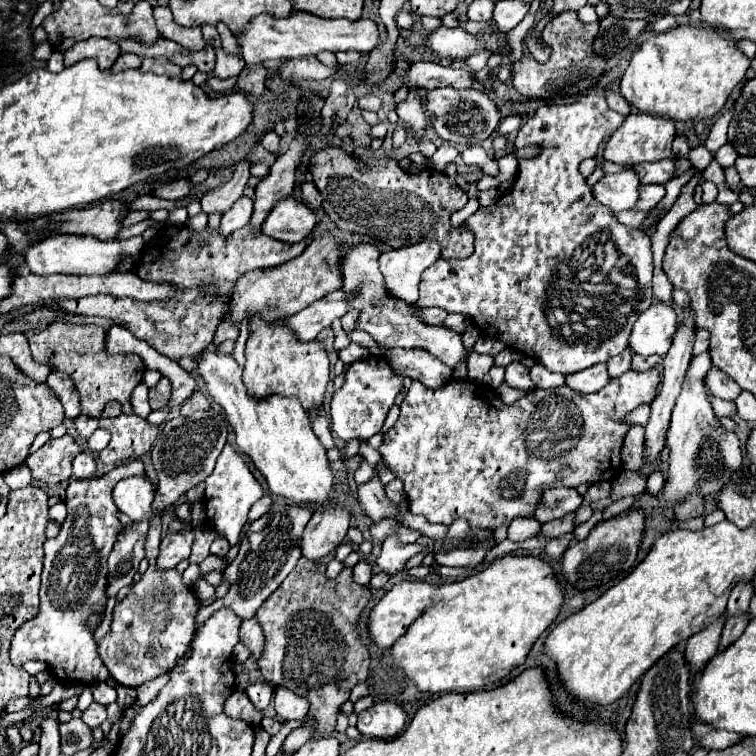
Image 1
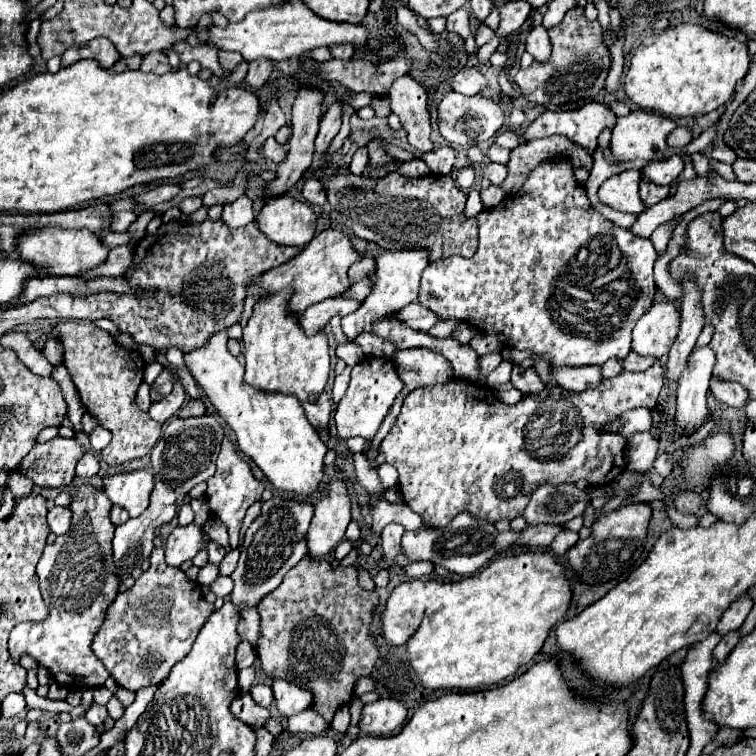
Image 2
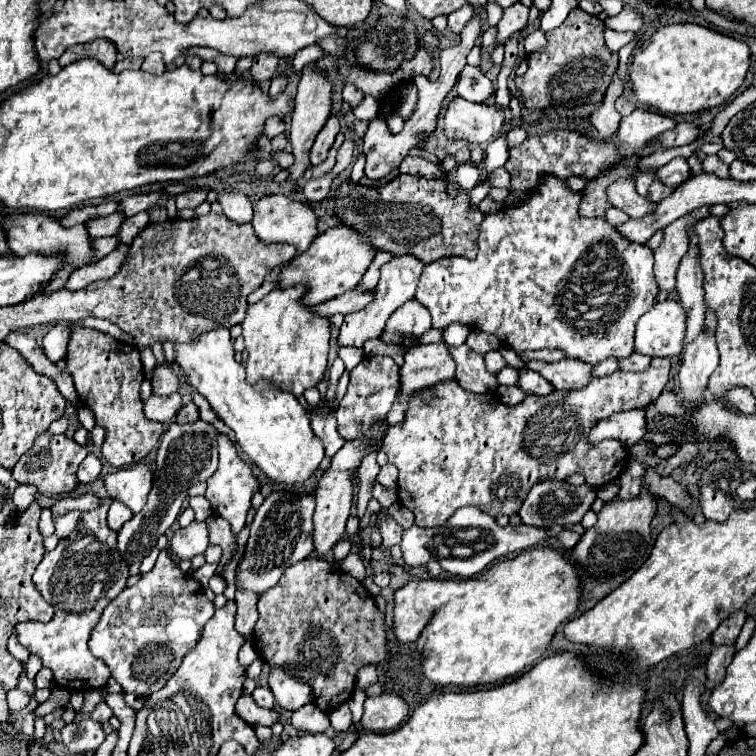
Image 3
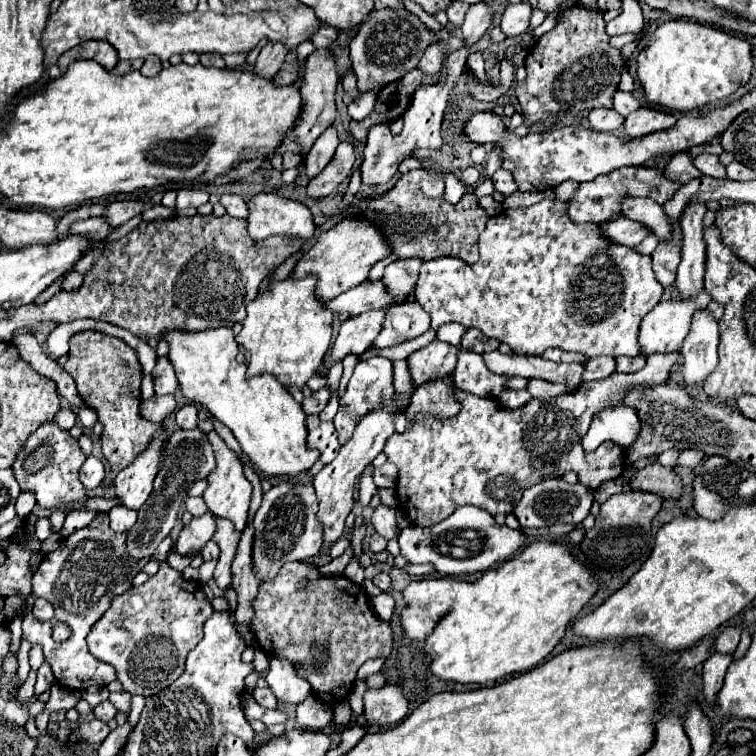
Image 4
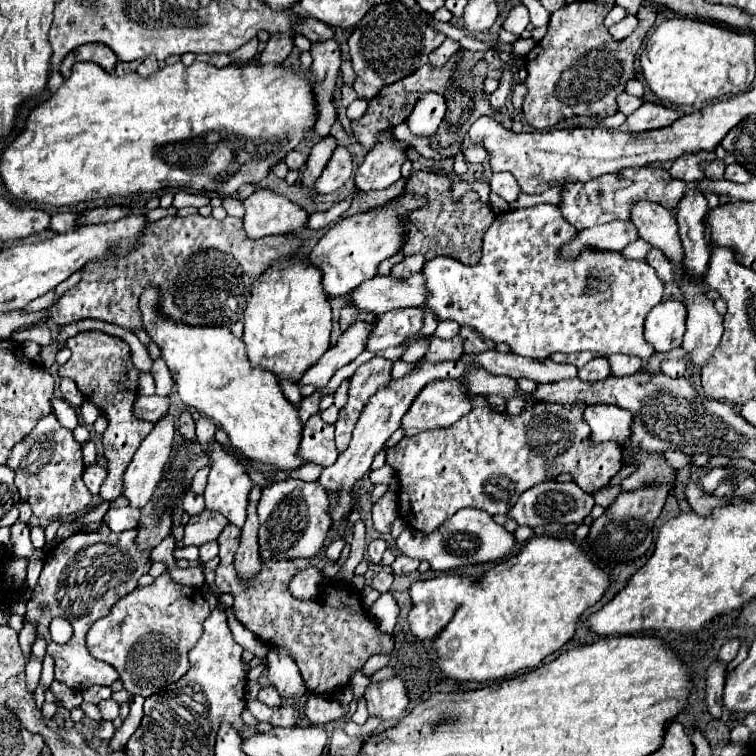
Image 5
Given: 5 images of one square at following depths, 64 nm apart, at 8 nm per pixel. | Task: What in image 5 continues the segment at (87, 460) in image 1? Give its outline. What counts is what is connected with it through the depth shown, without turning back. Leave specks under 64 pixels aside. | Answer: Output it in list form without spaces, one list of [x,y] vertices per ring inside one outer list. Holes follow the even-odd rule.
[[[96,464],[96,466],[90,466],[90,468],[86,468],[84,470],[84,484],[88,486],[88,490],[94,494],[94,496],[98,496],[100,494],[100,486],[102,486],[102,482],[106,480],[106,468],[104,466],[100,466],[100,464]]]

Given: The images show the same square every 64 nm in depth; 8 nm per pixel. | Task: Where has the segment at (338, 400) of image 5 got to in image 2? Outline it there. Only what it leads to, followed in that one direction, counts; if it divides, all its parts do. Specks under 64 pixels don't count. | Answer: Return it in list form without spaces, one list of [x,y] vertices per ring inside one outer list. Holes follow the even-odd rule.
[[[350,342],[350,344],[340,344],[336,348],[336,356],[342,358],[348,366],[354,366],[356,362],[360,362],[364,358],[364,352],[362,352],[362,348],[358,344]]]

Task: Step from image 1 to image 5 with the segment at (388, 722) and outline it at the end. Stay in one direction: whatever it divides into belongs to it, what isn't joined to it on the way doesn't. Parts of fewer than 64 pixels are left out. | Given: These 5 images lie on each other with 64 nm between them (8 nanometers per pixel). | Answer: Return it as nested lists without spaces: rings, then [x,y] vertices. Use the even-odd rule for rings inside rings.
[[[398,676],[372,682],[366,688],[364,698],[368,700],[370,716],[378,716],[384,722],[398,720],[408,706],[408,694],[406,694],[404,680]]]

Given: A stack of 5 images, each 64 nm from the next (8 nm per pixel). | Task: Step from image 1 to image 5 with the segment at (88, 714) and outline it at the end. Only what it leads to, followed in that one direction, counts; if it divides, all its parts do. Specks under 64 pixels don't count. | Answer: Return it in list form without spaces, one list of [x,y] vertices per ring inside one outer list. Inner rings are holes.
[[[112,698],[102,700],[102,702],[98,704],[98,708],[100,708],[100,712],[102,712],[102,718],[104,718],[104,720],[114,720],[114,718],[118,716],[118,712],[120,712],[120,706],[118,706]]]

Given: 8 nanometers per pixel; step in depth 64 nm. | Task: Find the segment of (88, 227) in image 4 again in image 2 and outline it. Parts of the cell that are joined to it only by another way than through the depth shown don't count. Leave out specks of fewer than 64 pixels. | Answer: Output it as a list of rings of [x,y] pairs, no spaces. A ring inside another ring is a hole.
[[[116,212],[110,220],[110,232],[124,232],[136,220],[134,212]]]

